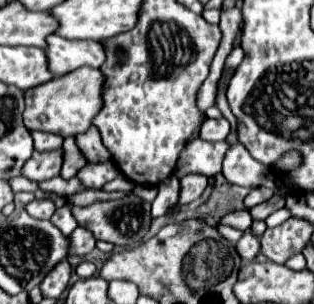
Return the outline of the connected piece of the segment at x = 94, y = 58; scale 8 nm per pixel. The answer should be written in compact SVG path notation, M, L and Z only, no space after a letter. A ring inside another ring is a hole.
M59 35L47 41L47 59L53 75L71 73L83 65L101 67L105 61L105 49L99 41L69 41Z

